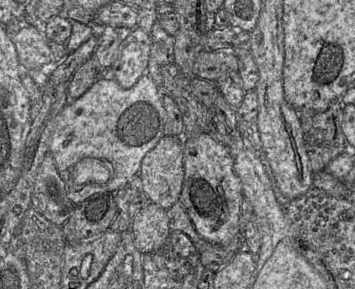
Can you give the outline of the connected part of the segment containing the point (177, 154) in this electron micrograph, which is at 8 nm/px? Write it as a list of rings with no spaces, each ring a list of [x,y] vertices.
[[[163,135],[143,157],[139,176],[151,202],[165,210],[175,204],[184,180],[183,139]]]

